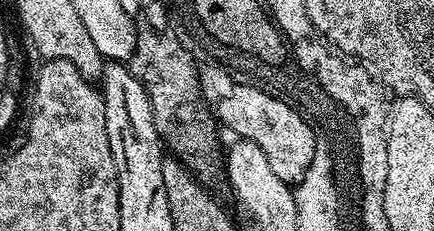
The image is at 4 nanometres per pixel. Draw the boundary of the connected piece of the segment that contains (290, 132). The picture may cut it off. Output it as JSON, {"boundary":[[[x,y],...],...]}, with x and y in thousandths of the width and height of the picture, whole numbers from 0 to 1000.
{"boundary":[[[583,372],[535,377],[535,394],[507,437],[505,481],[500,463],[502,528],[516,554],[523,545],[553,606],[592,628],[647,784],[666,801],[696,792],[726,658],[724,550],[673,450],[636,407]]]}

